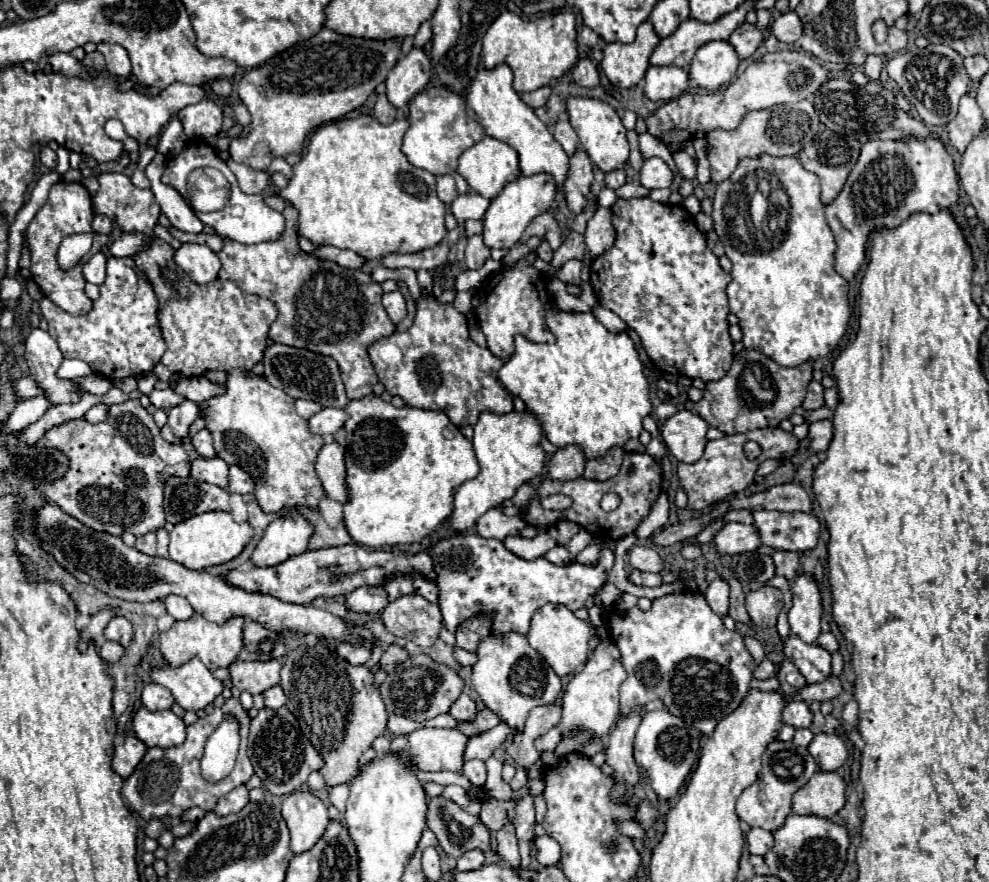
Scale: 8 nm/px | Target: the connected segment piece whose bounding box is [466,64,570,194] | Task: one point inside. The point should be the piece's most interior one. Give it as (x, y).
(492, 101)

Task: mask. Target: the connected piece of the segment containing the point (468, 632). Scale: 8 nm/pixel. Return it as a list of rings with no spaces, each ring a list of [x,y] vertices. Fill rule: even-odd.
[[[480,614],[480,616],[474,616],[466,622],[462,622],[456,630],[456,646],[464,648],[468,652],[476,652],[480,640],[484,640],[484,636],[490,634],[490,630],[492,630],[490,626],[492,626],[490,614]]]

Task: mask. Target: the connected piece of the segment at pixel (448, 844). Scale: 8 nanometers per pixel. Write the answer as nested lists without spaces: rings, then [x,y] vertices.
[[[444,796],[428,800],[426,814],[428,828],[436,834],[440,846],[448,856],[462,856],[466,850],[490,848],[490,832],[480,822],[478,816],[472,816],[462,806]]]

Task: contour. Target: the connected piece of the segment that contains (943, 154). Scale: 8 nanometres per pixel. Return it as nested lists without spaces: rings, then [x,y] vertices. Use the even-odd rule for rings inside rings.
[[[908,138],[908,140],[868,140],[862,144],[860,158],[856,166],[852,168],[842,192],[834,202],[826,206],[826,222],[832,230],[838,250],[836,250],[836,272],[852,280],[860,266],[865,263],[866,240],[868,234],[886,226],[886,228],[896,228],[900,226],[912,212],[938,212],[942,208],[950,208],[958,200],[958,176],[954,170],[954,160],[950,158],[948,150],[938,142],[938,140],[918,140],[918,138]]]

